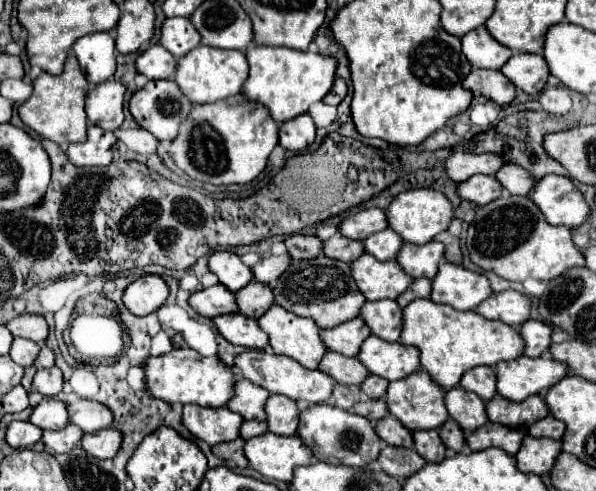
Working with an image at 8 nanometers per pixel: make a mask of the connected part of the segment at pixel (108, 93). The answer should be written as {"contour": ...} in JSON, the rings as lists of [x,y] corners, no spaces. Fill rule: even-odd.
{"contour":[[[102,82],[90,88],[86,96],[86,116],[104,130],[118,130],[124,122],[124,92],[120,82]]]}

